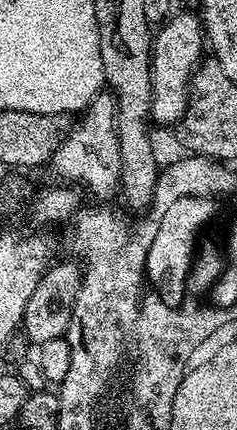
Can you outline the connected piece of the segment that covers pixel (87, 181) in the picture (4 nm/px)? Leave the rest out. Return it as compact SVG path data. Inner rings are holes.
M101 90L90 101L71 131L61 139L58 150L52 155L51 168L60 179L57 181L65 185L79 186L85 193L93 192L96 196L117 195L120 187L120 150L116 133L116 98L111 91Z

